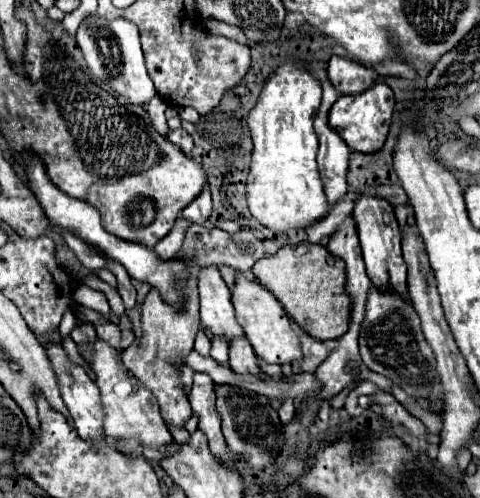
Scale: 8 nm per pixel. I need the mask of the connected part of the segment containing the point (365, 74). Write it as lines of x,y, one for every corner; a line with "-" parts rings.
333,56
329,60
327,72
329,80
339,90
339,94
361,94
379,78
379,74
373,68
367,68
361,62
347,60
341,56

